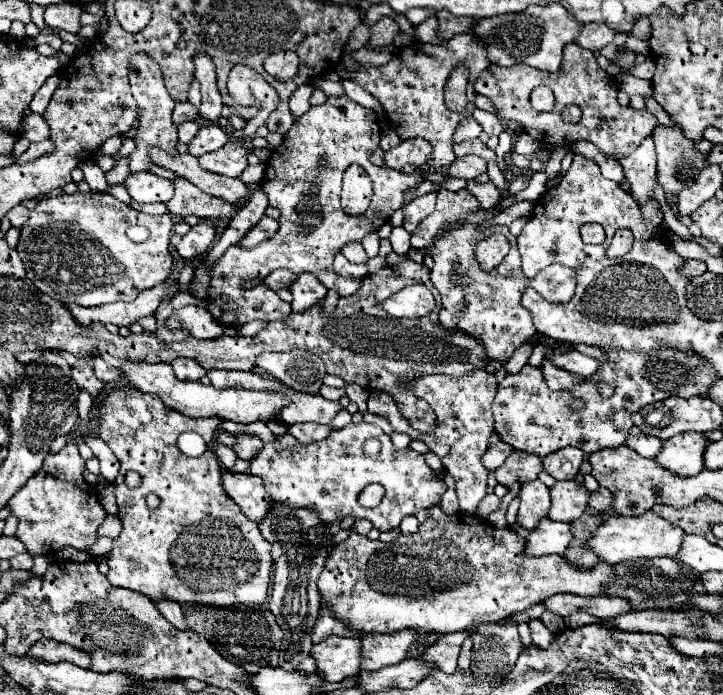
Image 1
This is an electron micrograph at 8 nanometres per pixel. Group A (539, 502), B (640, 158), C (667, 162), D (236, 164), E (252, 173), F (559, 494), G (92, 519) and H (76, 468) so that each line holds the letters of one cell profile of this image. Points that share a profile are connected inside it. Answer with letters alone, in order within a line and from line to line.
A
B
C
D
E
F
G H

